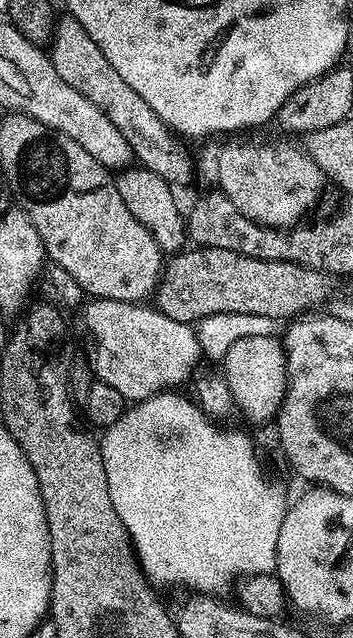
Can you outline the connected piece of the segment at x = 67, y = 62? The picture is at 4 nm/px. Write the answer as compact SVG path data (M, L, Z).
M71 16L64 17L56 19L53 37L47 46L55 71L103 110L103 115L119 128L140 165L155 172L155 176L163 176L163 180L167 180L174 188L187 185L193 178L193 158L185 151L186 143L179 140L178 135L167 124L163 124L155 112L151 112L151 104L147 104L147 100L143 100L143 96L139 96L139 92L135 92L135 88L131 88L131 84L127 84L127 80L123 80L115 68L111 68L107 56L99 52L99 44L87 36L83 24Z

